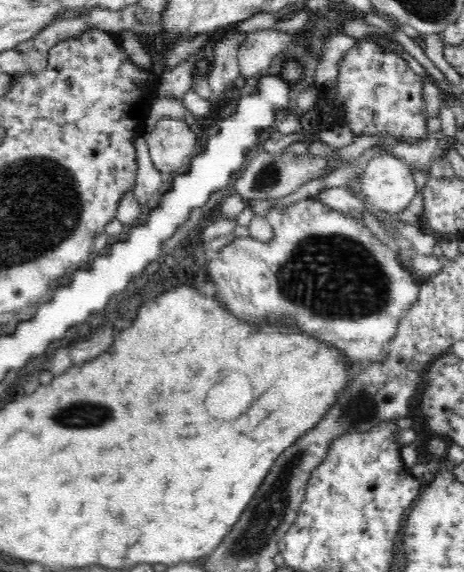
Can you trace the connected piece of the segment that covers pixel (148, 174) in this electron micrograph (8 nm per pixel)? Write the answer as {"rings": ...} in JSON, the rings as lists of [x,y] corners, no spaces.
{"rings":[[[142,134],[136,138],[136,162],[138,165],[134,195],[141,206],[145,206],[149,199],[160,192],[163,175],[149,159],[149,150],[146,149],[145,139]]]}

